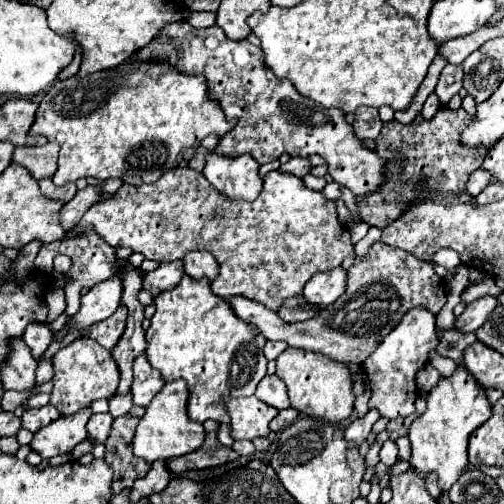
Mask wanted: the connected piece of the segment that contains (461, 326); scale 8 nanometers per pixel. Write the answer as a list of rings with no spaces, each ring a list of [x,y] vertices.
[[[490,295],[468,303],[466,311],[460,317],[456,317],[456,329],[462,333],[476,331],[484,323],[484,317],[488,317],[488,313],[492,313],[492,307],[496,305],[498,305],[496,297],[490,297]]]

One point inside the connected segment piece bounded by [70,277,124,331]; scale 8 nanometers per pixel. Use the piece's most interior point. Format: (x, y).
(102, 300)

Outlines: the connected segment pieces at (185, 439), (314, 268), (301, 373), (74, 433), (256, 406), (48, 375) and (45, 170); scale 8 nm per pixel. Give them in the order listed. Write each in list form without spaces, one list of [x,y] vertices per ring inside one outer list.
[[[176,379],[172,383],[166,383],[164,389],[146,407],[146,413],[136,427],[134,455],[152,463],[156,459],[166,461],[166,459],[186,455],[186,453],[192,453],[194,449],[198,449],[204,443],[204,437],[206,437],[204,427],[202,427],[202,423],[190,421],[186,405],[188,405],[188,385],[186,385],[186,381]]]
[[[176,167],[166,171],[154,183],[140,187],[124,183],[114,197],[92,205],[70,235],[80,233],[86,227],[96,229],[96,233],[104,237],[110,247],[130,247],[132,251],[158,263],[182,259],[184,253],[192,249],[210,251],[218,261],[218,275],[210,285],[218,297],[230,299],[240,295],[258,301],[272,311],[278,311],[286,297],[300,295],[312,275],[340,267],[344,257],[354,249],[348,229],[342,227],[336,217],[336,203],[328,201],[322,193],[308,189],[296,175],[280,171],[270,171],[264,177],[264,189],[258,199],[244,203],[224,199],[224,195],[220,195],[202,173],[190,167]]]
[[[288,347],[286,351],[282,351],[276,363],[278,363],[276,375],[286,383],[290,403],[294,409],[298,409],[308,417],[326,419],[330,423],[340,423],[346,417],[350,417],[354,409],[354,391],[352,391],[352,373],[344,363],[334,361],[322,353],[298,347]]]
[[[80,409],[74,415],[62,415],[56,419],[56,423],[46,425],[40,429],[32,443],[30,449],[42,455],[44,459],[52,459],[56,455],[72,451],[78,443],[82,443],[88,433],[86,433],[86,423],[92,417],[92,409]]]
[[[224,397],[230,413],[230,435],[234,439],[256,439],[270,433],[268,423],[278,415],[278,409],[260,403],[258,397]]]
[[[52,359],[42,361],[38,364],[36,369],[36,382],[38,382],[38,384],[50,381],[53,375]]]
[[[56,141],[40,145],[40,147],[16,147],[14,163],[26,167],[36,179],[52,177],[58,169],[58,151],[60,145]]]

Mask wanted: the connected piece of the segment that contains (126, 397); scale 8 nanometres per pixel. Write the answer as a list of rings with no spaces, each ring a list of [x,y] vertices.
[[[128,391],[128,393],[116,393],[116,395],[110,399],[110,415],[112,415],[112,417],[122,417],[122,415],[126,415],[126,413],[130,411],[132,405],[134,405],[134,403],[132,403],[130,391]]]

